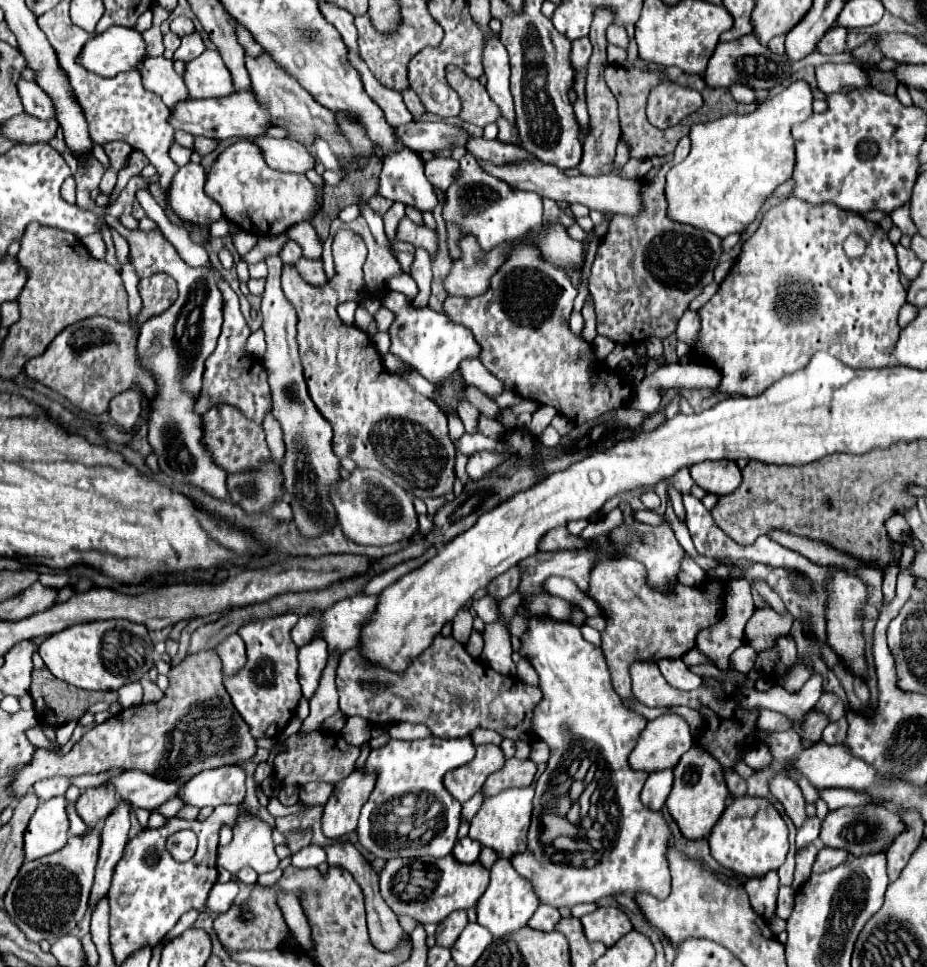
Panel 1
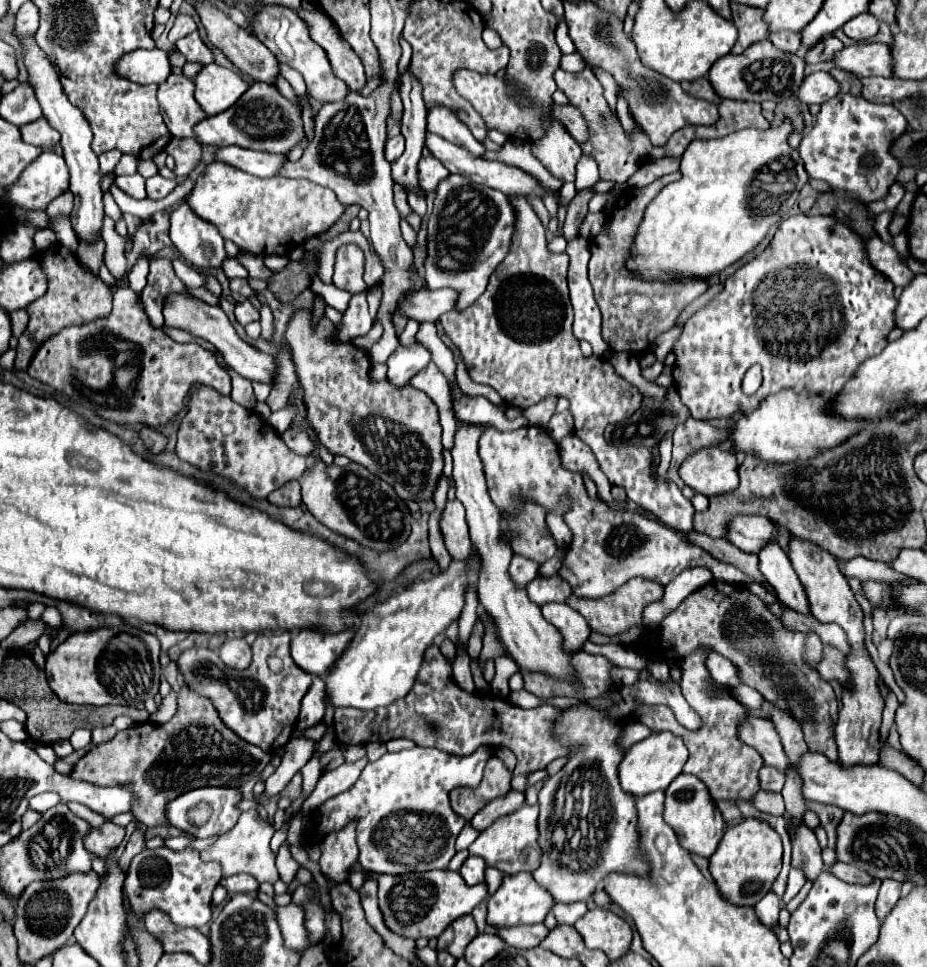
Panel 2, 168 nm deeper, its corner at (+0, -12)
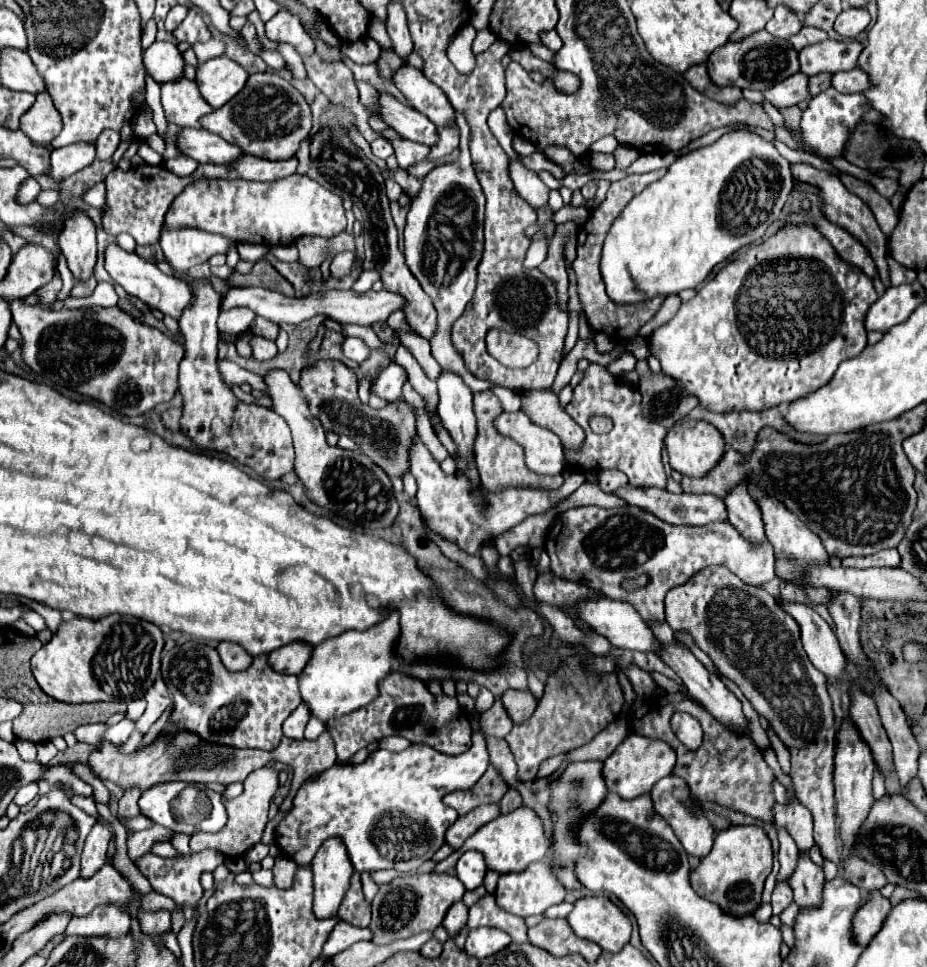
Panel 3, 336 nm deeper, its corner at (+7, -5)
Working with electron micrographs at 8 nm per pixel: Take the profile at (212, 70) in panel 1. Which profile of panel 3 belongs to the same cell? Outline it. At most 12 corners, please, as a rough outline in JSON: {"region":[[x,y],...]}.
{"region":[[226,56],[196,70],[200,94],[220,108],[244,88],[248,72]]}

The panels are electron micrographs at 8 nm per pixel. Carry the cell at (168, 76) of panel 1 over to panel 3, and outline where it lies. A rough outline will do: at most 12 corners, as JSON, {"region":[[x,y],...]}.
{"region":[[194,80],[160,84],[166,120],[200,128],[212,112]]}

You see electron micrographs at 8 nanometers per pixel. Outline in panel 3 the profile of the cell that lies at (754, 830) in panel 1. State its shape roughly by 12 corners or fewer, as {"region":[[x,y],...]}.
{"region":[[730,826],[692,872],[694,890],[732,916],[760,906],[772,844]]}

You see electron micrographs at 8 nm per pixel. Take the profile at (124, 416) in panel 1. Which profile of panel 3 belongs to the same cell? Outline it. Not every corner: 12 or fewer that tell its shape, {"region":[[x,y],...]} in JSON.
{"region":[[180,408],[162,412],[162,424],[168,430],[178,428]]}

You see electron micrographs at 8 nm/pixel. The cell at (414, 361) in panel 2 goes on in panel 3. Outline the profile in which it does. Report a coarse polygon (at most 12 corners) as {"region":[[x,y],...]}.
{"region":[[396,362],[384,368],[374,392],[392,402],[402,396],[406,368]]}

